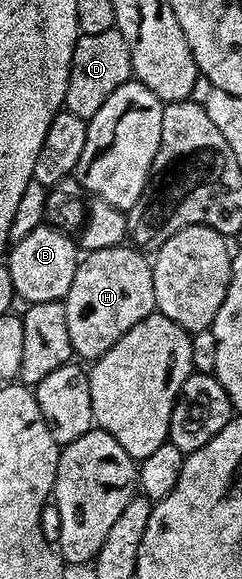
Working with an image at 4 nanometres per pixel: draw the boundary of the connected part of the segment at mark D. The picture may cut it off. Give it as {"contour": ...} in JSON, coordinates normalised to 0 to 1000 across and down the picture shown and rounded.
{"contour":[[[479,48],[442,55],[335,59],[293,97],[293,124],[277,138],[264,188],[355,207],[384,204],[393,193],[426,187],[426,173],[442,173],[442,166],[459,166],[459,159],[492,152],[492,145],[537,140],[545,126],[533,78]]]}

